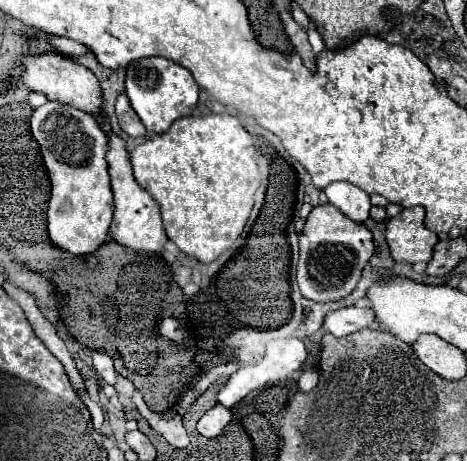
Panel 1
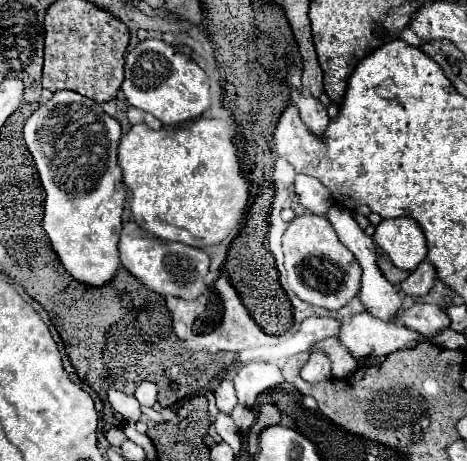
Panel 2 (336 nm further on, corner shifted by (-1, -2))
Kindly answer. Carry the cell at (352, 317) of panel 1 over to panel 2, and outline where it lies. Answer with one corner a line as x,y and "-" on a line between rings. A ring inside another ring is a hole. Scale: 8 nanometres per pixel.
414,302
404,312
400,312
400,316
396,316
396,324
418,330
420,334
436,334
442,328
448,328
448,318
440,306

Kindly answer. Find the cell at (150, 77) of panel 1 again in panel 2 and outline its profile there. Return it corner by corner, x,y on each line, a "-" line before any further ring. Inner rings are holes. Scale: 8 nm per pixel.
142,40
126,56
124,72
122,92
126,94
128,104
150,112
166,126
198,118
210,106
206,72
190,56
180,54
162,40

